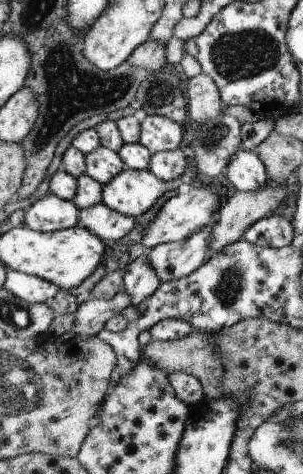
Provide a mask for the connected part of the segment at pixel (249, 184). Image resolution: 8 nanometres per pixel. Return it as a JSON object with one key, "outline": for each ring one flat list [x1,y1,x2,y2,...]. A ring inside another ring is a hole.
{"outline":[[241,149,227,163,225,176,233,189,242,193,262,189,268,179,264,166,254,153]]}

